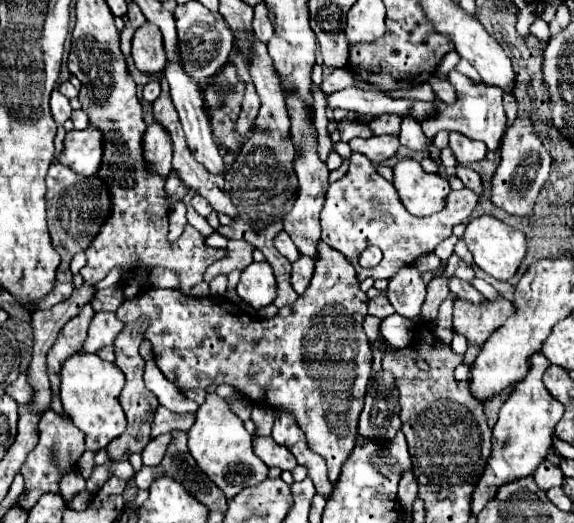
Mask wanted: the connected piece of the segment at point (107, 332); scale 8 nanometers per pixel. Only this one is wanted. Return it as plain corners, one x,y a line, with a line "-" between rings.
99,311
91,325
89,325
89,337
85,339
83,347
77,353
97,353
99,349
107,347
113,343
115,335
123,329
123,323
117,319
115,313
111,311

